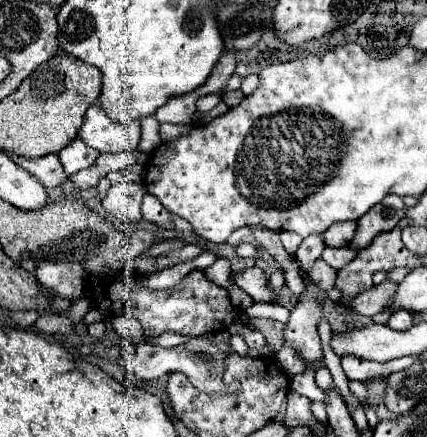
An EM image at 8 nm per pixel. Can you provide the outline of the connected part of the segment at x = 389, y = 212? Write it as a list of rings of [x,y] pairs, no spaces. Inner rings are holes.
[[[387,195],[381,203],[373,205],[357,223],[359,223],[359,231],[355,235],[350,247],[359,251],[371,243],[371,239],[381,233],[381,231],[389,231],[393,229],[403,217],[405,217],[405,203],[399,195]]]

